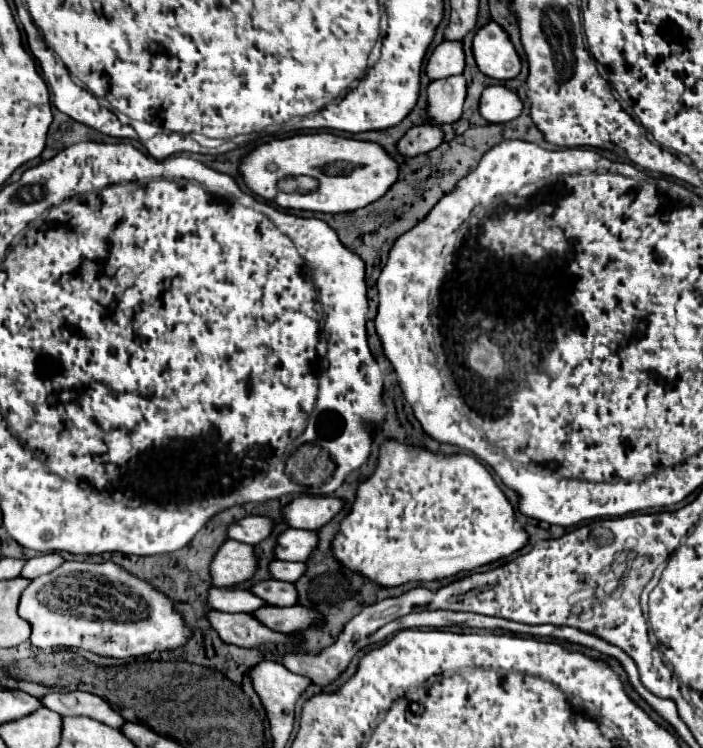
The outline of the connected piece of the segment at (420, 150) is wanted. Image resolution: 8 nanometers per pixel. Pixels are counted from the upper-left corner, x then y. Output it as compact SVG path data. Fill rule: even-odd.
M421 124L421 126L409 128L403 134L403 138L397 142L397 150L399 150L401 156L415 158L415 156L421 156L421 154L427 154L427 152L435 150L441 142L443 142L441 128Z

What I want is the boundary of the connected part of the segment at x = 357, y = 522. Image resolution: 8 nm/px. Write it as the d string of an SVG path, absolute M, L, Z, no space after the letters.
M387 440L379 446L375 472L359 484L349 514L339 522L331 552L347 570L393 588L407 582L441 582L459 572L471 572L503 560L529 544L529 534L515 526L515 510L491 472L469 454L433 454L427 448Z

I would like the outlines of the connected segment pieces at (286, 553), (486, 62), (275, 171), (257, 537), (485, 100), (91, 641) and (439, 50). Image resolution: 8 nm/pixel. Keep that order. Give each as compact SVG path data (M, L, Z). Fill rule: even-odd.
M289 528L277 536L277 546L273 550L273 556L277 560L305 562L315 546L317 546L317 534L315 532Z
M487 22L473 38L473 56L477 68L495 80L515 78L521 70L519 54L515 52L507 32L495 24Z
M315 132L289 138L273 138L265 144L255 146L241 158L239 174L251 192L281 208L337 214L365 208L367 204L381 198L397 180L397 162L389 158L387 152L375 142L361 142L329 132ZM299 174L313 176L319 182L319 188L309 194L285 194L277 190L277 182L283 176Z
M245 516L233 522L233 526L229 526L227 538L243 542L243 544L257 544L271 534L271 528L273 528L273 522L269 518Z
M489 86L483 94L481 94L481 102L479 102L479 114L495 124L495 122L509 122L513 118L517 118L523 110L523 104L519 100L517 94L513 94L511 90L507 90L505 86Z
M63 562L61 568L55 568L53 572L37 576L29 582L29 586L21 592L17 614L21 614L21 618L25 618L31 624L29 642L37 648L67 646L67 648L85 648L95 654L111 658L129 658L157 650L173 650L183 646L191 638L191 630L183 624L183 618L173 608L173 602L165 594L157 592L151 584L139 580L133 574L127 574L115 562L103 562L103 564ZM61 576L67 576L65 580L69 582L67 588L63 586L61 592L57 592L57 578Z
M443 42L433 50L425 66L425 74L433 82L433 80L461 74L463 68L465 68L465 56L463 56L461 42Z

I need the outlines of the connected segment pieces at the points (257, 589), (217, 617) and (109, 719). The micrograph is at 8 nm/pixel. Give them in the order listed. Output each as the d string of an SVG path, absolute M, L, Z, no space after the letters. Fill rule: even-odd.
M263 580L255 582L249 592L257 594L269 606L295 606L297 604L297 590L291 582L279 580Z
M209 610L207 620L209 620L209 624L213 624L213 630L217 630L219 638L223 642L243 646L243 648L255 648L255 646L263 646L267 642L291 640L289 634L279 634L279 632L267 630L251 614L225 614L225 612L217 612L217 610Z
M49 692L39 702L61 716L87 716L113 728L125 722L103 698L89 692Z

